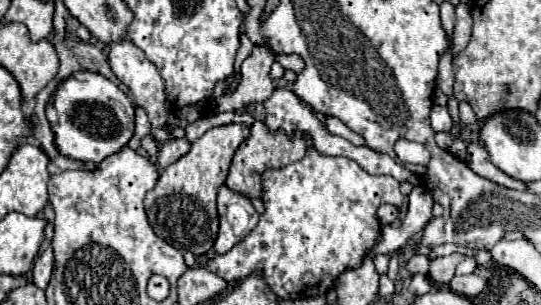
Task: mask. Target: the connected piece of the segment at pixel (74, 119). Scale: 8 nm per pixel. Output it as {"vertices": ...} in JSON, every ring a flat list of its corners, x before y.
{"vertices":[[78,71,70,75,66,83,60,83,58,91,48,103,46,113,60,153,84,163,100,163,108,155,118,153,134,135,132,99,116,83,92,71]]}

